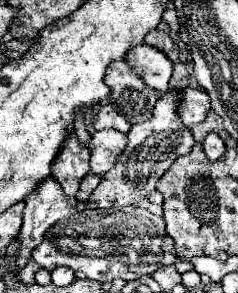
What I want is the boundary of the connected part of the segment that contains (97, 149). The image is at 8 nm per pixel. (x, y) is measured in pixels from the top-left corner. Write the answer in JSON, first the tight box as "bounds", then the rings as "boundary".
{"bounds":[90,129,126,175],"boundary":[[[116,129],[96,131],[90,141],[92,147],[90,171],[96,175],[104,175],[108,169],[112,169],[116,157],[124,153],[124,145],[126,145],[126,133],[120,133]]]}

